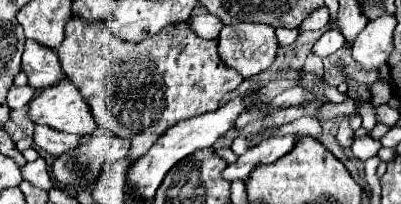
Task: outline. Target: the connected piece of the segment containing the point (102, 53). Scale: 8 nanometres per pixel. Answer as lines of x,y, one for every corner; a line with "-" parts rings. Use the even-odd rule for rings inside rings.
73,17
57,54
65,75
91,103
97,125
129,137
131,163
181,119
215,111
221,97
243,81
239,71
219,57
219,41
197,37
185,23
173,23
143,43
123,43
107,31
107,21
87,23

